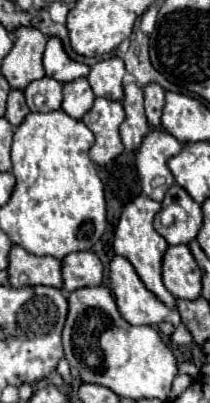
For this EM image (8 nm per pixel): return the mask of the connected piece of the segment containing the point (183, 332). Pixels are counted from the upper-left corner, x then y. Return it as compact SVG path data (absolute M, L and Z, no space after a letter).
M180 325L172 335L170 335L170 343L176 343L176 345L186 345L192 341L192 335L188 333L188 329L184 325Z

